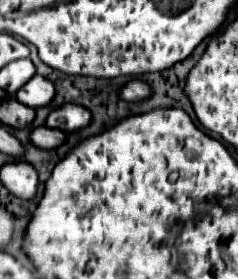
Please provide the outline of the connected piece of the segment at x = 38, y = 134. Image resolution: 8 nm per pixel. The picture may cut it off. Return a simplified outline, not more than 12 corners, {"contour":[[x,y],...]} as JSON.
{"contour":[[51,127],[31,131],[31,143],[41,149],[59,147],[65,133]]}

